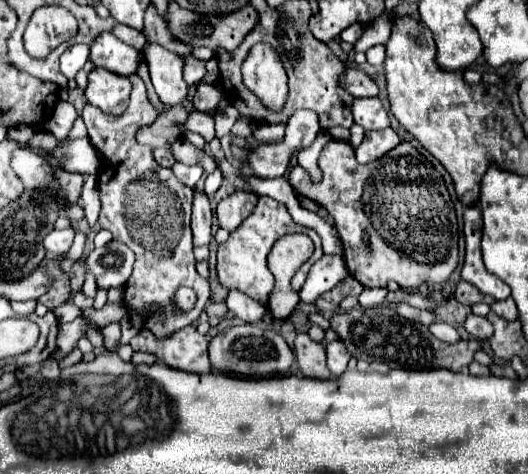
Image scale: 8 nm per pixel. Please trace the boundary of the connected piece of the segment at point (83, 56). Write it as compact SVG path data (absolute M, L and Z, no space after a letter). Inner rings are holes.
M72 45L60 57L60 69L68 79L74 79L76 73L86 65L90 47L88 45Z

